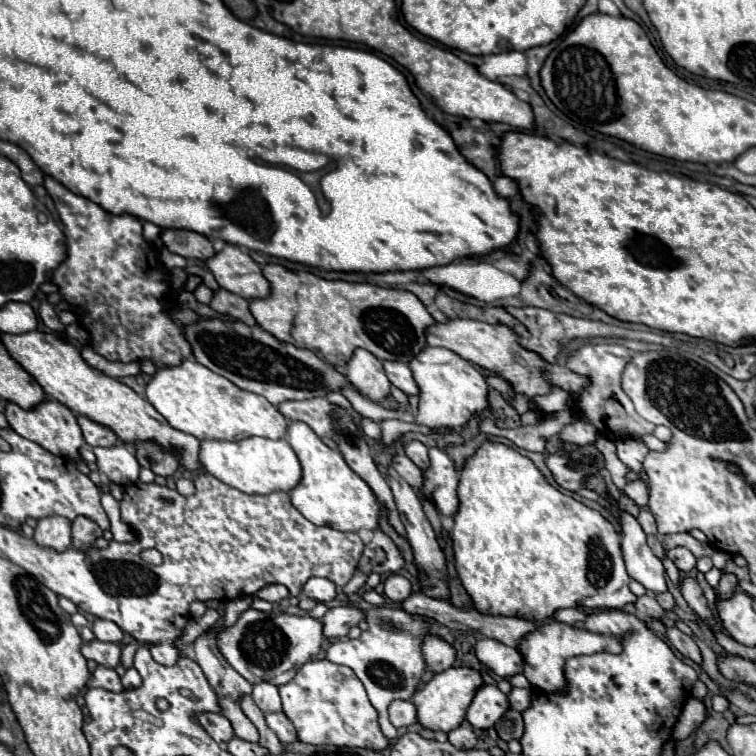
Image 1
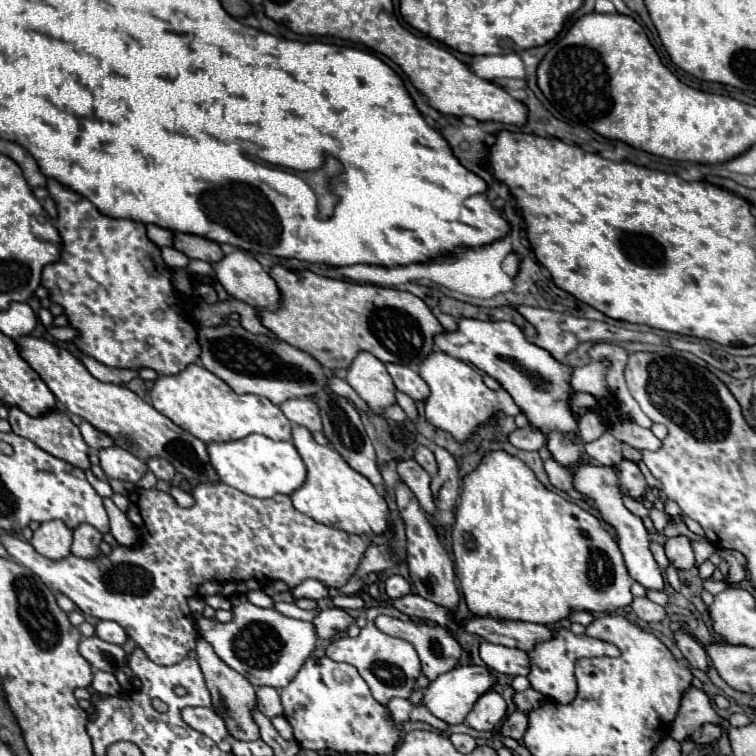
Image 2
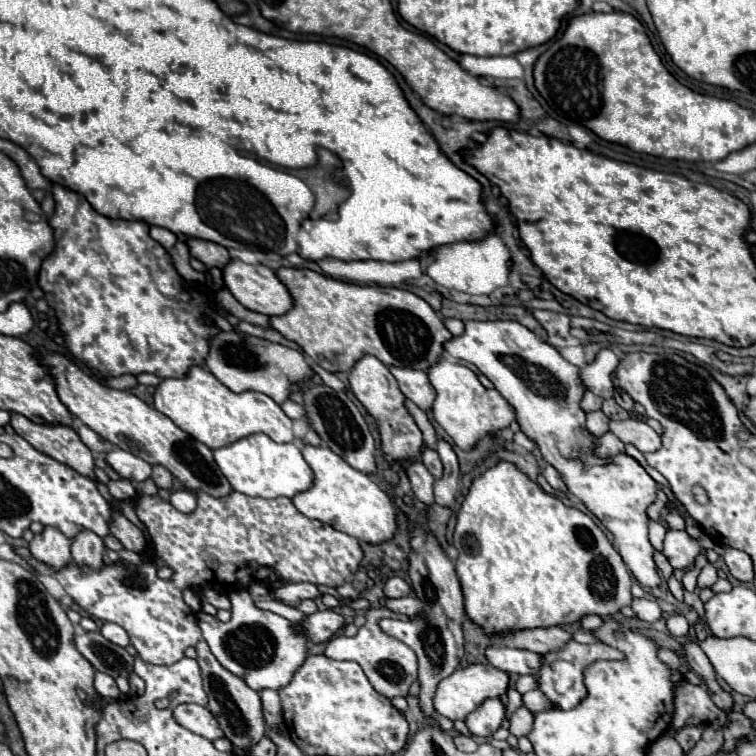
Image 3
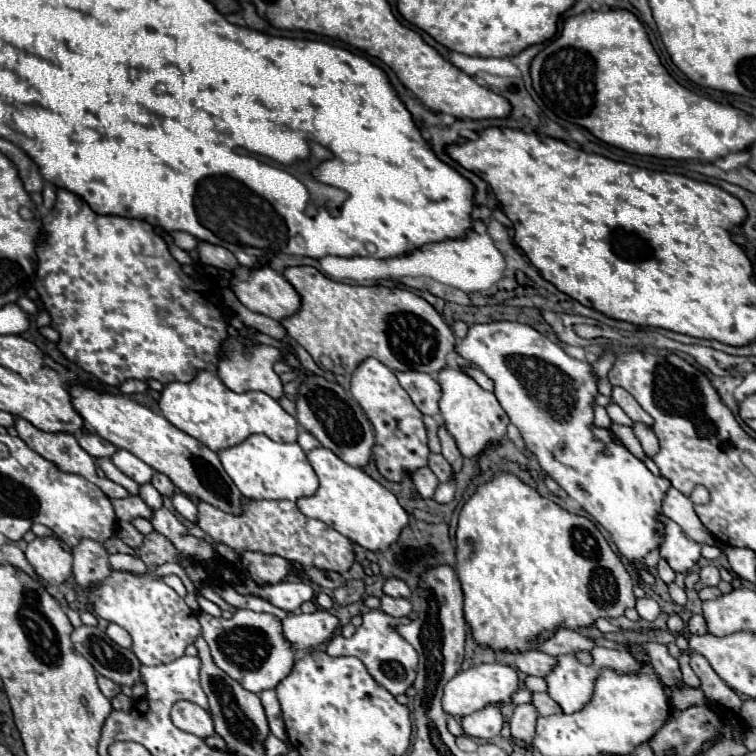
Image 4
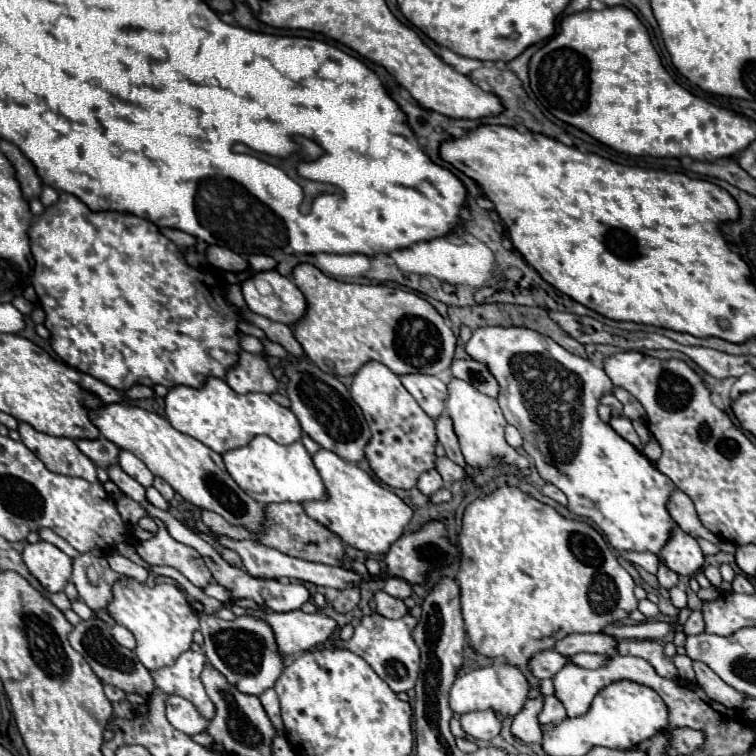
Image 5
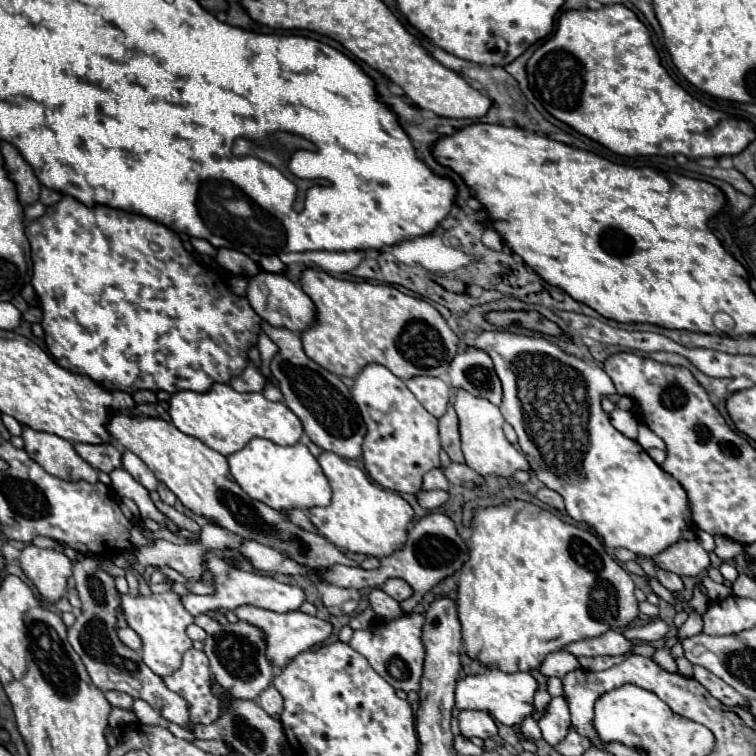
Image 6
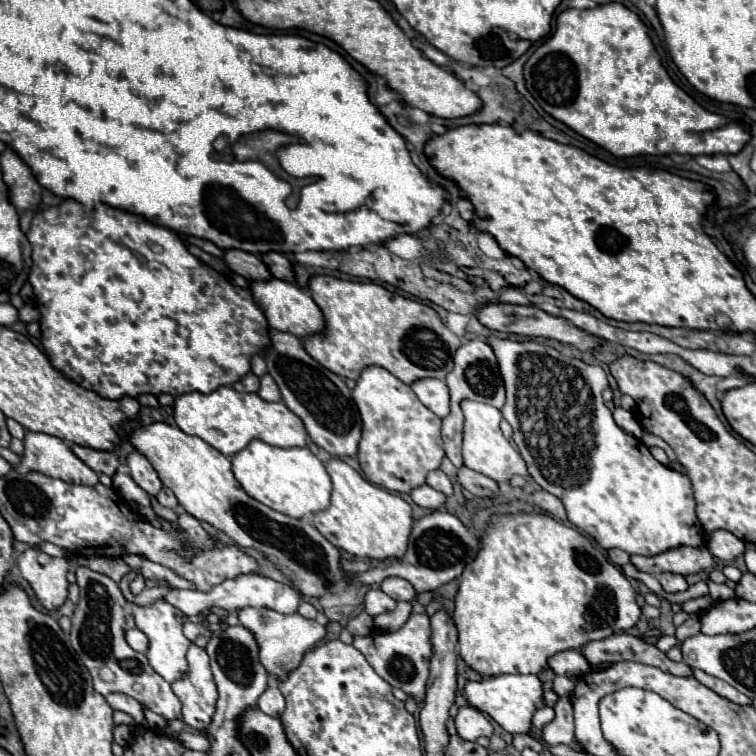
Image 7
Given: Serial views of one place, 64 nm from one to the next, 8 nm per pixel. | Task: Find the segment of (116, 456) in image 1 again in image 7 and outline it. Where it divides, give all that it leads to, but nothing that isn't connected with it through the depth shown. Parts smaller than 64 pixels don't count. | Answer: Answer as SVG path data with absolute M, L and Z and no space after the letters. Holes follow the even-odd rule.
M130 452L126 458L126 466L130 470L130 476L134 478L134 482L144 488L150 496L156 496L162 488L162 482L158 478L158 474L154 472L154 468L150 466L150 462L138 454L138 452Z

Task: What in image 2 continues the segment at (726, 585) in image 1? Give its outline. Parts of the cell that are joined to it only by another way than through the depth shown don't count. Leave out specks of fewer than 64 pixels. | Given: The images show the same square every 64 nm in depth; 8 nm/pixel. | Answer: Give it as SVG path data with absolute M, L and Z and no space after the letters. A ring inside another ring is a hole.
M718 550L718 554L730 564L730 572L726 576L728 584L738 584L746 578L746 558L734 550Z

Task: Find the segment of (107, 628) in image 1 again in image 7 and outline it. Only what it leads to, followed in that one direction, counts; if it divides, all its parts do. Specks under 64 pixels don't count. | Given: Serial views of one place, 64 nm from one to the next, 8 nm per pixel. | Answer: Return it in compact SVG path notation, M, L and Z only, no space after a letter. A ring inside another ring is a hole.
M136 628L126 630L126 642L128 642L130 648L134 648L136 652L144 652L144 650L146 650L146 636L142 636L142 632L138 632Z

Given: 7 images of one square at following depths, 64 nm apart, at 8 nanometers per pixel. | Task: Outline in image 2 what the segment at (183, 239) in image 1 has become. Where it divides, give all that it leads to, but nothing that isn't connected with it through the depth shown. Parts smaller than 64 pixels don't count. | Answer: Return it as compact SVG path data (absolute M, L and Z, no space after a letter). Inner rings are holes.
M174 232L174 244L176 250L180 250L182 254L186 254L188 258L198 258L204 262L218 262L224 254L220 250L220 246L208 238L202 236L194 236L194 234L184 234L184 232Z

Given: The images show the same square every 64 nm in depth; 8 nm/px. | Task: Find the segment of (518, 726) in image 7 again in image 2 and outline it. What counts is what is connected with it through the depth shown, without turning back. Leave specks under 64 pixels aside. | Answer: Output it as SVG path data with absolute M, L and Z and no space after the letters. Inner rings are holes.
M456 666L456 668L448 670L446 674L440 674L436 680L432 680L428 684L428 688L422 696L422 704L430 710L430 714L440 718L448 726L460 724L460 722L464 722L466 714L474 706L474 700L478 700L478 696L482 696L482 692L492 690L494 682L496 682L496 678L492 676L492 672L486 666Z

